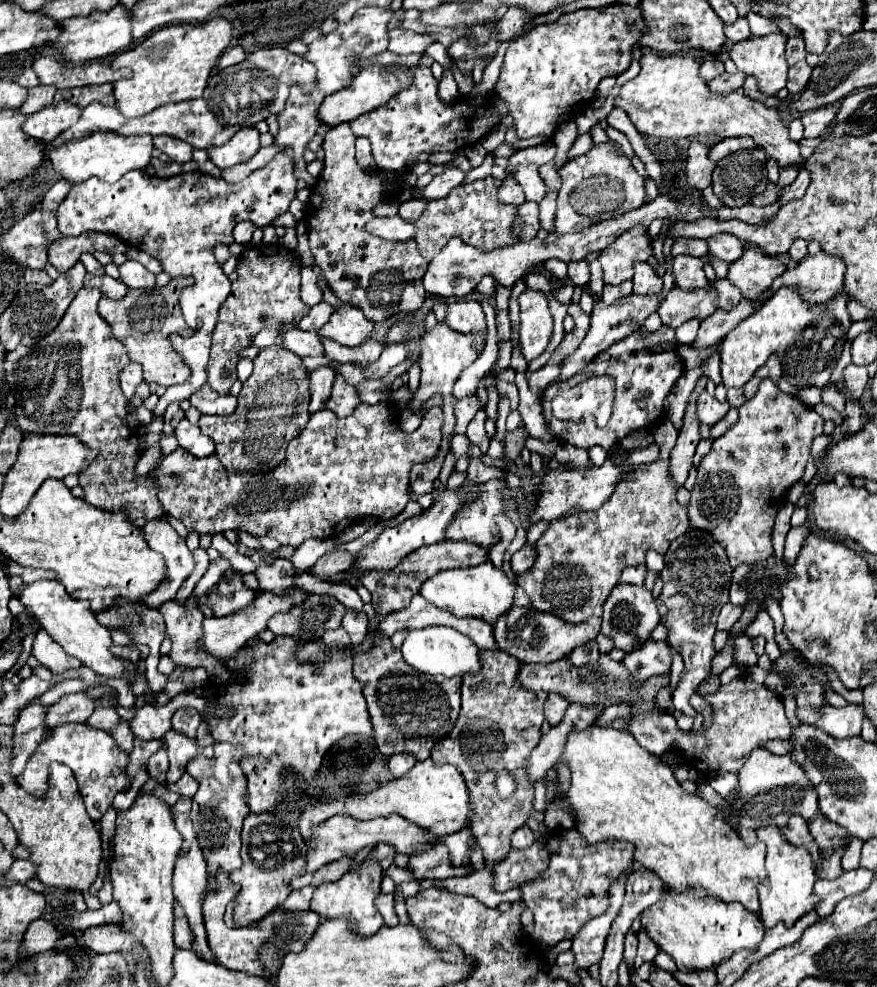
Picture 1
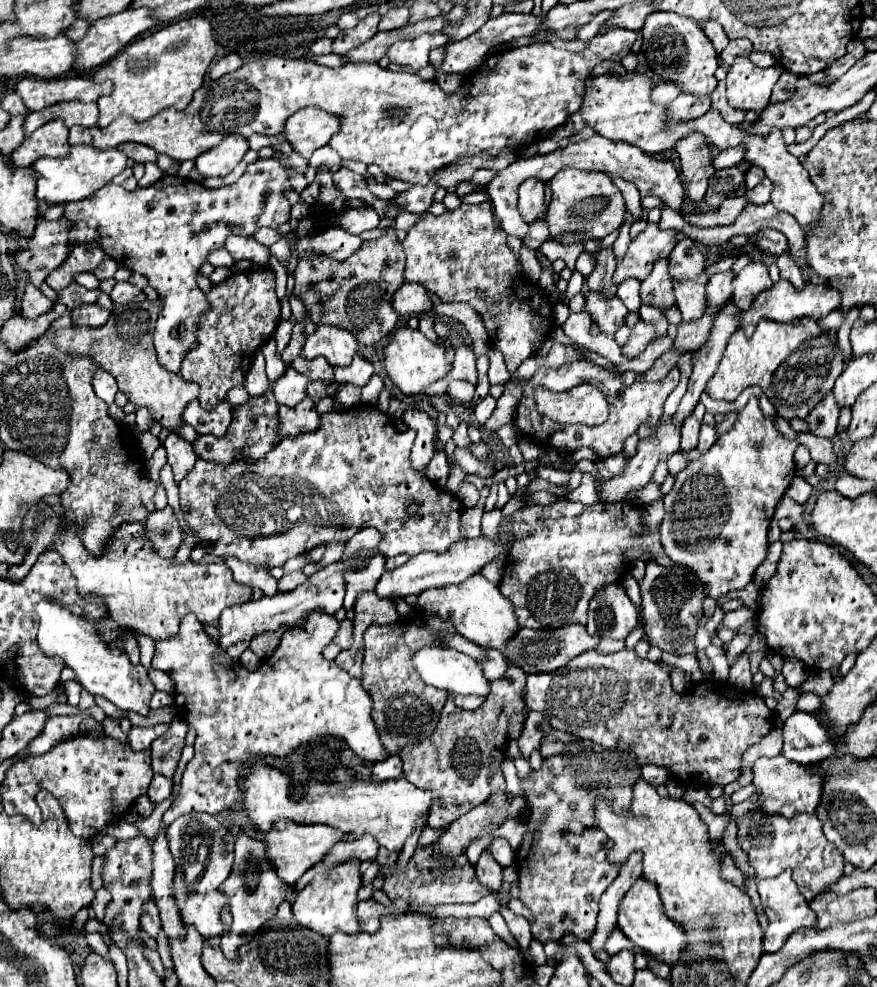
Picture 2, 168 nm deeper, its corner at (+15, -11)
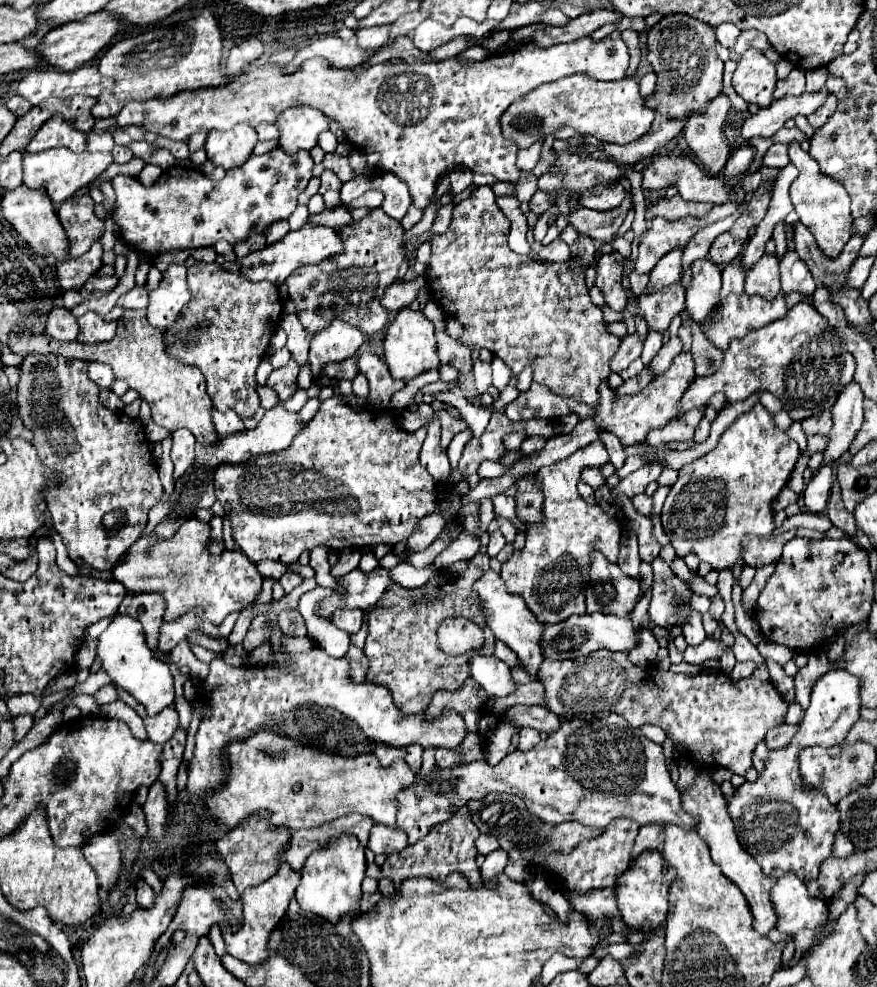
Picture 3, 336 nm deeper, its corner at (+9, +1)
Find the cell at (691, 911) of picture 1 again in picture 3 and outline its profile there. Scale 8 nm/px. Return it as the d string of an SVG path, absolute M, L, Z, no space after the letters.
M646 850L638 858L634 858L630 862L630 868L622 872L622 876L618 876L614 888L622 920L628 926L640 926L644 930L654 930L658 926L664 926L668 916L668 890L672 878L674 876L668 874L666 862L658 850Z

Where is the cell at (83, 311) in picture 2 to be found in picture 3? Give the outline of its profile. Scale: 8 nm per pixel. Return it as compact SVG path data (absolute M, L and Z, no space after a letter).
M88 312L82 318L78 318L78 326L80 326L78 342L82 344L108 342L116 334L116 322L104 322L104 318L94 312Z

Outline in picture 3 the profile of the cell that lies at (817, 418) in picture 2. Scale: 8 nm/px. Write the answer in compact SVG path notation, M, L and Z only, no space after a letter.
M822 412L820 416L810 416L806 420L802 420L802 428L806 434L828 434L832 428L832 420L830 420L830 412Z

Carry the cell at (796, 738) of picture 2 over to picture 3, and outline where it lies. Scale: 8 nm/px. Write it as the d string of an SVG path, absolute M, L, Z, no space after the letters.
M782 724L782 726L774 728L774 730L770 730L766 734L766 738L764 738L768 750L778 750L778 748L784 748L786 744L790 744L796 730L798 730L798 726L790 726L790 724Z

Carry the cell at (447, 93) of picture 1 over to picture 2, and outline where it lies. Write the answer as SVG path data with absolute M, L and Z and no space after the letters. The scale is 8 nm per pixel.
M442 32L424 34L414 40L398 40L388 48L386 56L394 64L408 65L414 70L420 70L428 66L428 52L446 42L448 42L448 36Z

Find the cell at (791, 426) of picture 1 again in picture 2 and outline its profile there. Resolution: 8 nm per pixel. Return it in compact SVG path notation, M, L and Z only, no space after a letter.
M752 396L744 410L738 412L734 426L722 434L708 452L690 462L676 476L674 488L664 496L666 514L660 524L664 550L674 564L688 566L698 574L698 578L706 584L708 596L720 598L732 590L742 590L748 582L752 582L756 568L764 562L768 552L768 526L778 500L784 496L794 478L794 450L798 444L800 442L796 438L790 440L776 430L772 418L762 414L758 398Z

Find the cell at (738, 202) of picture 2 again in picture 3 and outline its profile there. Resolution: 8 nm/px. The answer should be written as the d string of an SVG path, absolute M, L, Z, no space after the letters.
M678 194L672 198L658 198L652 206L646 210L646 220L662 218L662 220L680 220L686 216L702 216L712 208L712 204L704 202L686 202Z

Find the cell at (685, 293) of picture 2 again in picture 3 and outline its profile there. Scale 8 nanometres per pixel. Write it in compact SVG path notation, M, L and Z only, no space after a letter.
M698 260L692 264L692 286L686 292L686 310L698 324L702 324L720 302L720 272L720 266L712 260Z

